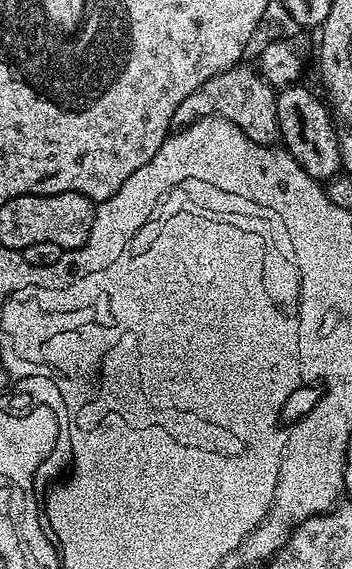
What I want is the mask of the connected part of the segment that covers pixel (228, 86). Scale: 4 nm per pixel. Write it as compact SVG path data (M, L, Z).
M239 63L233 69L225 69L220 75L210 77L196 93L188 95L180 107L176 107L175 122L189 127L201 117L227 117L236 123L252 139L261 145L273 146L279 140L278 116L276 115L276 90L262 78L257 68Z

